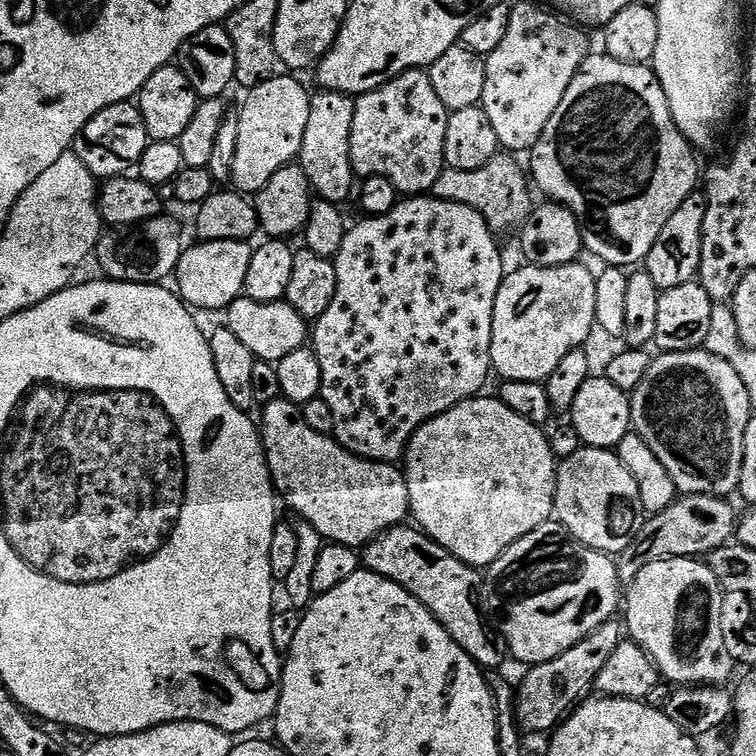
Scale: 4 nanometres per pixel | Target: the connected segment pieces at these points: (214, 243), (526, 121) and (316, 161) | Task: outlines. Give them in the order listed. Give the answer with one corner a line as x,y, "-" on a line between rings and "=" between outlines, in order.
206,240
196,242
193,248
185,247
174,273
180,299
193,309
227,310
234,301
241,299
253,251
253,245
242,240
=
513,3
510,26
506,26
506,35
502,37
498,50
491,52
484,62
486,90
482,90
480,104
486,118
490,118
490,126
494,126
494,134
498,134
501,149
512,154
527,153
536,145
542,130
546,130
546,122
554,118
554,110
558,110
558,102
562,102
570,82
574,82
582,62
590,54
587,36
589,33
580,24
569,22
555,11
544,8
539,8
536,4
=
320,90
317,93
310,102
310,123
306,125
306,138
302,138
298,163
312,183
313,193
319,199
329,200
340,206
354,192
354,173
350,162
350,126
354,126
356,101
341,92

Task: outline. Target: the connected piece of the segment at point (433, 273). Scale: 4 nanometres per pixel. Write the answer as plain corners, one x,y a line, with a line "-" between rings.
416,194
411,198
401,199
390,210
381,216
368,216
361,224
352,224
346,238
342,238
342,250
334,257
338,286
334,290
334,302
314,321
310,332
310,347
322,366
322,386
319,399
330,406
334,413
334,438
346,450
355,456
367,460
385,462
403,461
404,453
412,435
430,418
458,406
464,400
471,400
485,391
484,383
488,375
493,375
492,366
492,331
494,330
494,302
498,290
506,275
504,260
500,257
500,248
496,245
497,237
488,227
482,214
470,206
456,201
439,200
433,194

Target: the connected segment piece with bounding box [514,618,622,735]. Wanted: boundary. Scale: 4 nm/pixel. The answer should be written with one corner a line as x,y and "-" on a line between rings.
616,618
607,620
605,624
598,626
594,634
582,638
578,646
570,646
566,654
550,662
531,665
525,680
514,692
516,720
523,733
546,734
553,731
560,720
595,689
598,674
602,674
602,666
606,666
614,650
618,650
618,646
622,643
622,624
618,621

